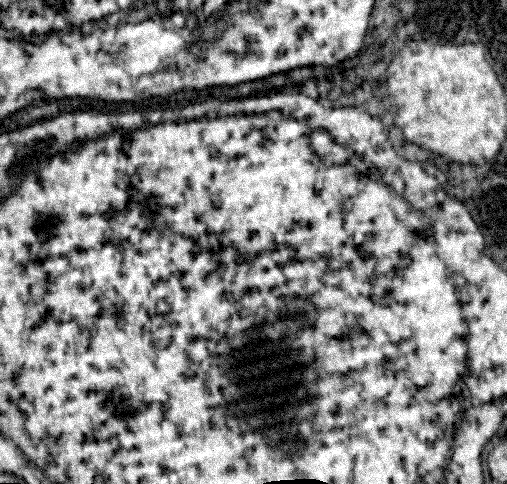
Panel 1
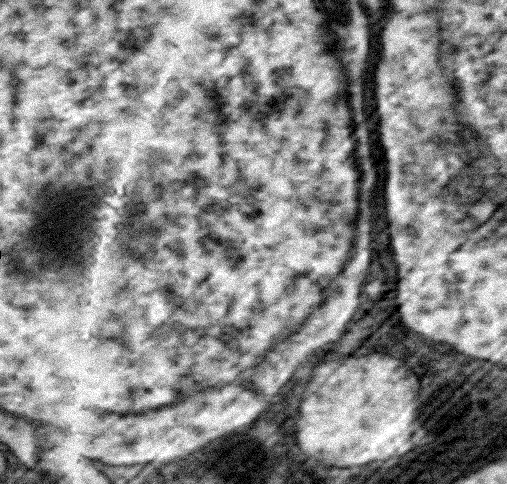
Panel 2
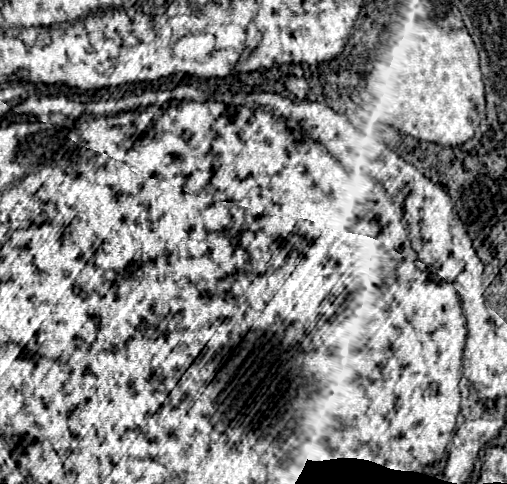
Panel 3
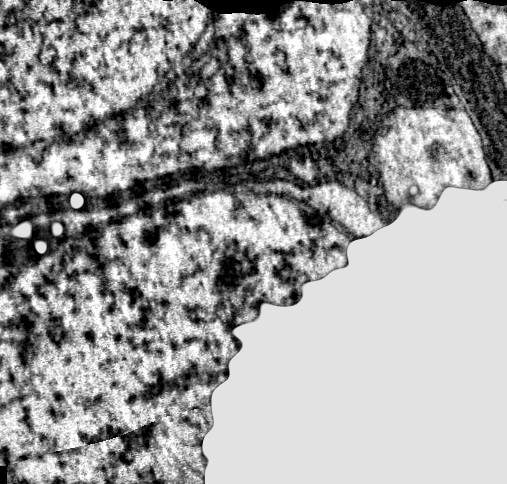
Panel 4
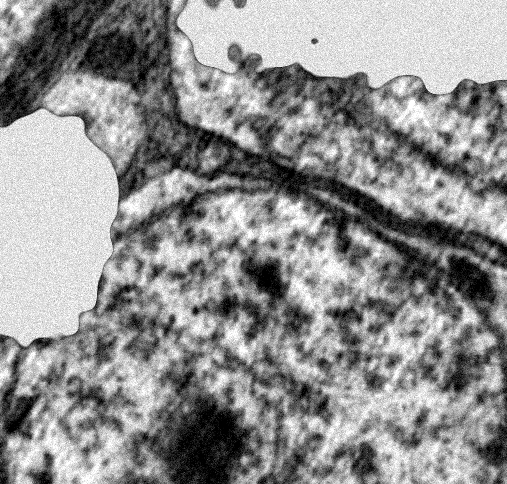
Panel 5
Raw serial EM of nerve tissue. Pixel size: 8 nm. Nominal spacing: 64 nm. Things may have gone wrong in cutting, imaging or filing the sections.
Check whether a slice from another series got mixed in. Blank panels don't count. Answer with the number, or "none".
none

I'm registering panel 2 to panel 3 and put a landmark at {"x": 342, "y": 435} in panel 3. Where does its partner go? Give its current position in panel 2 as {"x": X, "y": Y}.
{"x": 18, "y": 308}

